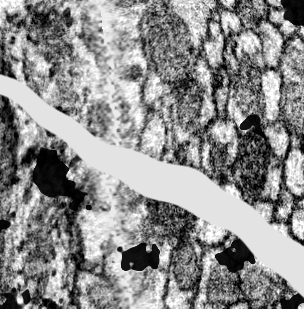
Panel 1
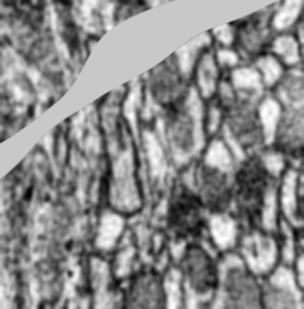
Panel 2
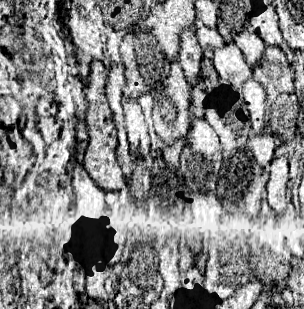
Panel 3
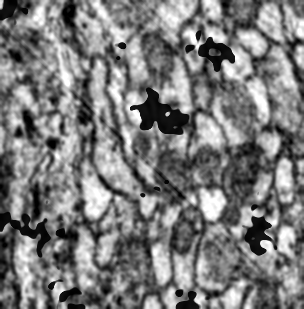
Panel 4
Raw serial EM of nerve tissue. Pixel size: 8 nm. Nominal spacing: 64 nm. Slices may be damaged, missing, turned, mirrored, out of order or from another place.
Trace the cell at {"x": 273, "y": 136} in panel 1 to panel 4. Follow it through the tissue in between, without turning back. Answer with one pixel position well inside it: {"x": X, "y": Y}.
{"x": 270, "y": 141}

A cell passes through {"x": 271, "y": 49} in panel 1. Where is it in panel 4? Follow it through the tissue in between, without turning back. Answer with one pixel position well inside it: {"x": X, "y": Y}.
{"x": 258, "y": 46}

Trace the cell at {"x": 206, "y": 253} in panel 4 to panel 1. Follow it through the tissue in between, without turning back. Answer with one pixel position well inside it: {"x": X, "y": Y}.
{"x": 218, "y": 286}

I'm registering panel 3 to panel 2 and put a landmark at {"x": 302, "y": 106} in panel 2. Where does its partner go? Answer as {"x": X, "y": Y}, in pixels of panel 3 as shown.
{"x": 288, "y": 93}

